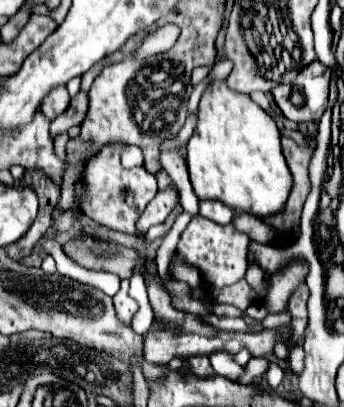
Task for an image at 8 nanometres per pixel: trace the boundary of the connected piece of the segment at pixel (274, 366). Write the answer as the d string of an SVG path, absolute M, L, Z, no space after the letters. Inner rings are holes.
M271 362L266 372L266 375L268 378L269 388L272 391L275 391L277 385L281 384L283 377L285 375L285 372L276 362Z

